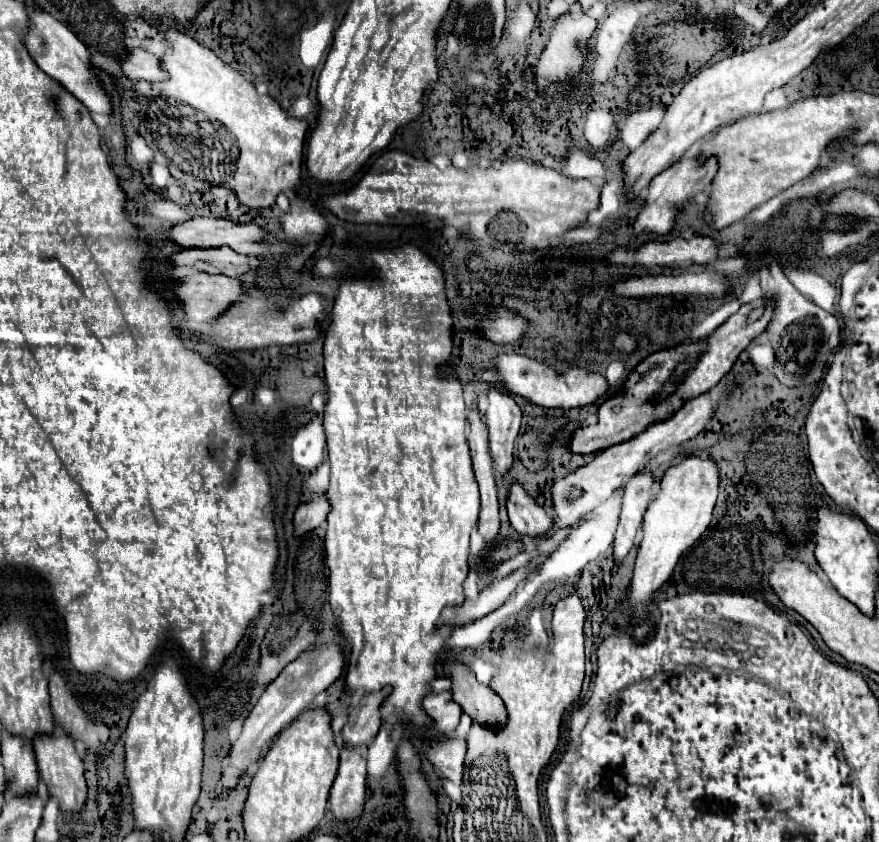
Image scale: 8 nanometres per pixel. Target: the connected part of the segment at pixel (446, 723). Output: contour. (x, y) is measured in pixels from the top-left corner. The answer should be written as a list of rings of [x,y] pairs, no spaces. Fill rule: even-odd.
[[[447,691],[425,695],[421,707],[423,707],[423,711],[427,713],[427,717],[431,719],[433,729],[439,731],[439,733],[449,735],[449,733],[453,733],[455,727],[459,725],[461,707],[459,707],[453,699],[447,701]]]

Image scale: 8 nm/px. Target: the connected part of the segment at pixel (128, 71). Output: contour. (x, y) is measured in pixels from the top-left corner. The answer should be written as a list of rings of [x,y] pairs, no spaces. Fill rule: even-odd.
[[[131,49],[129,59],[121,63],[121,71],[131,81],[159,81],[163,79],[163,71],[159,71],[159,57],[143,51]]]

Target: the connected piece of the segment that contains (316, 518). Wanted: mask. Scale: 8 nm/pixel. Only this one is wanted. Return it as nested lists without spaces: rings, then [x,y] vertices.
[[[325,495],[299,505],[295,511],[295,517],[293,517],[293,525],[295,525],[293,535],[303,537],[303,535],[311,533],[313,529],[321,527],[327,519],[327,513],[329,513],[329,501]]]

